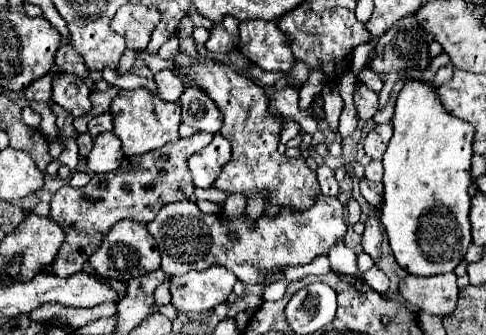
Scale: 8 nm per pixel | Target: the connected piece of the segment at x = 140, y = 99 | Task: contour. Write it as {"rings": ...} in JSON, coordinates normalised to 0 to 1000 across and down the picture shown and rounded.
{"rings":[[[286,260],[286,266],[274,266],[274,272],[249,266],[241,278],[241,290],[228,301],[224,337],[233,343],[233,373],[237,373],[233,397],[249,415],[253,457],[261,469],[327,445],[335,433],[368,415],[368,397],[364,397],[368,367],[372,367],[368,361],[368,337],[372,337],[368,313],[364,307],[331,301],[327,290],[319,290],[298,260]]]}

